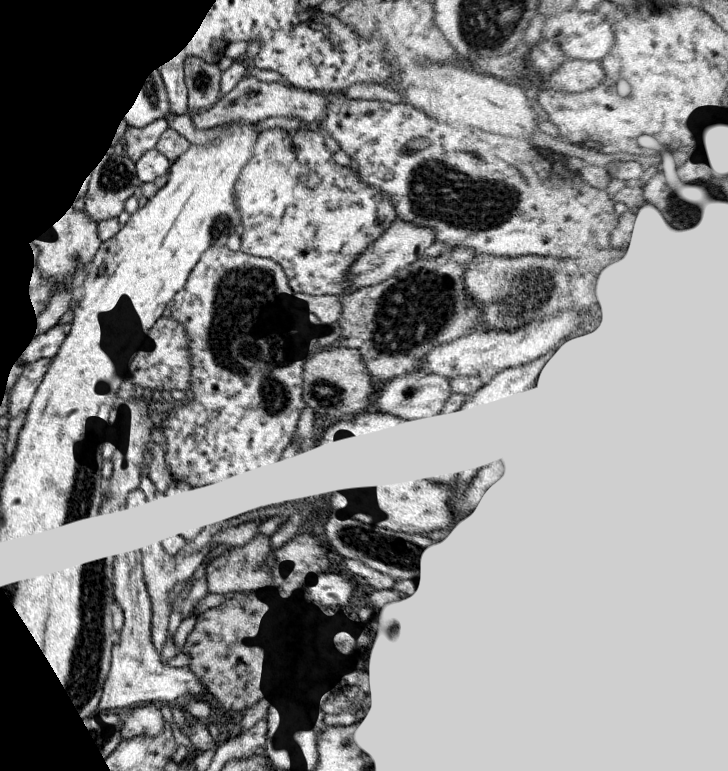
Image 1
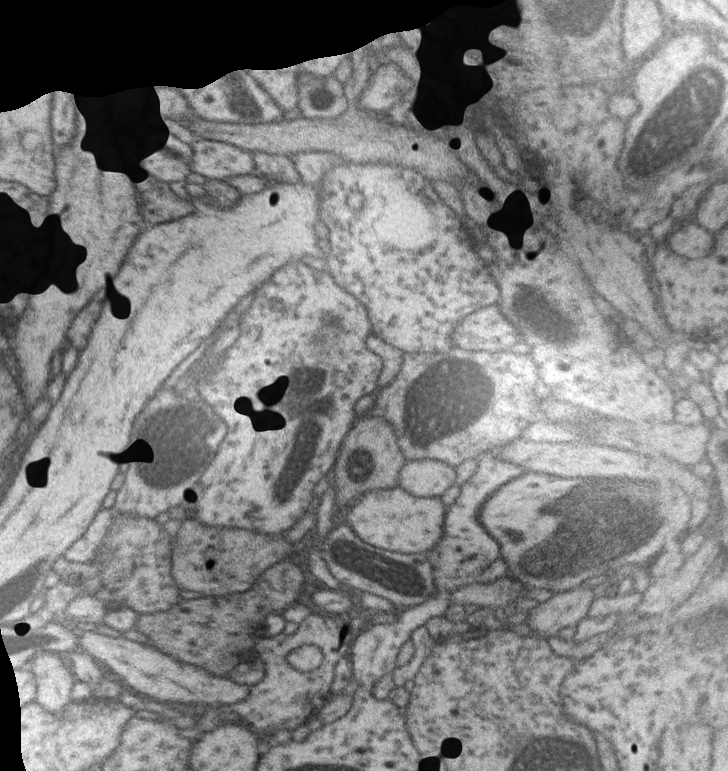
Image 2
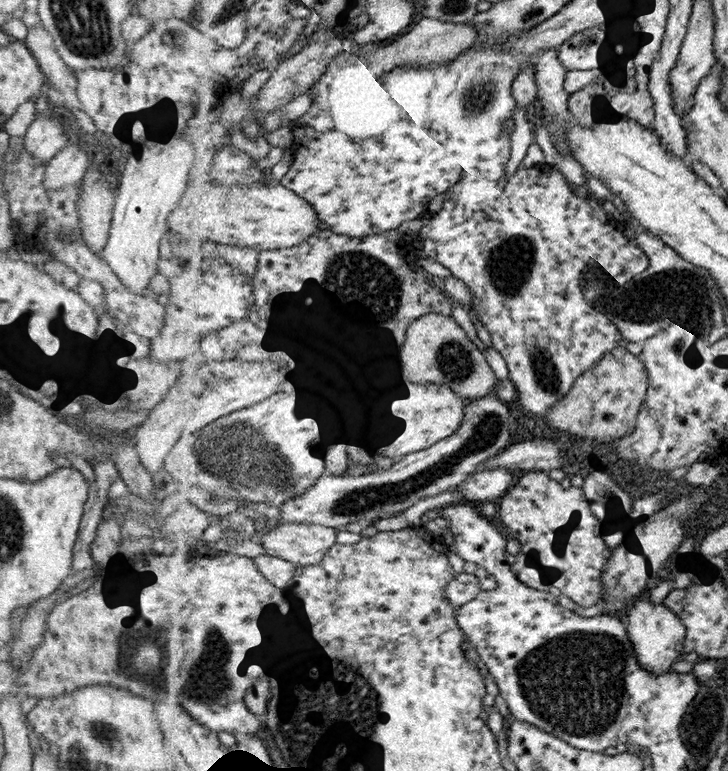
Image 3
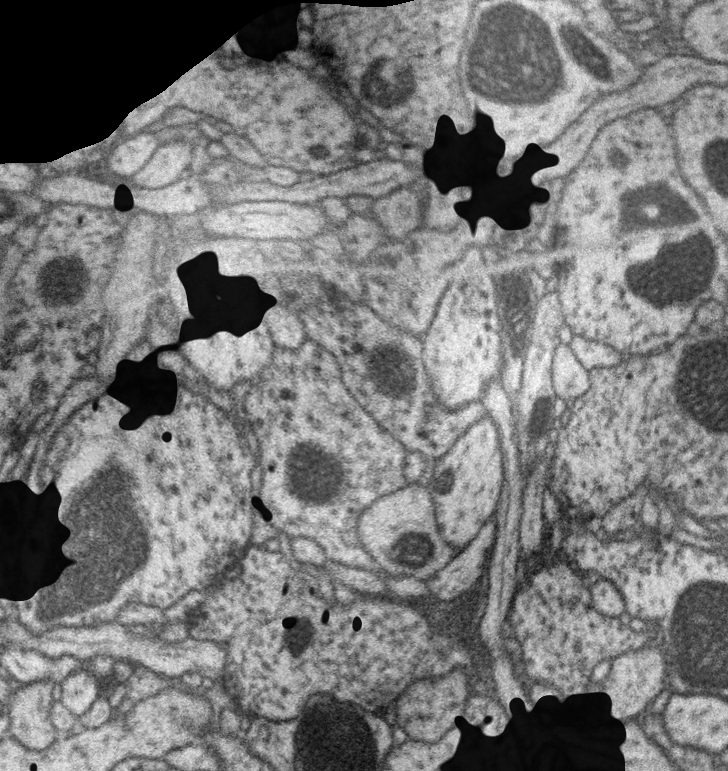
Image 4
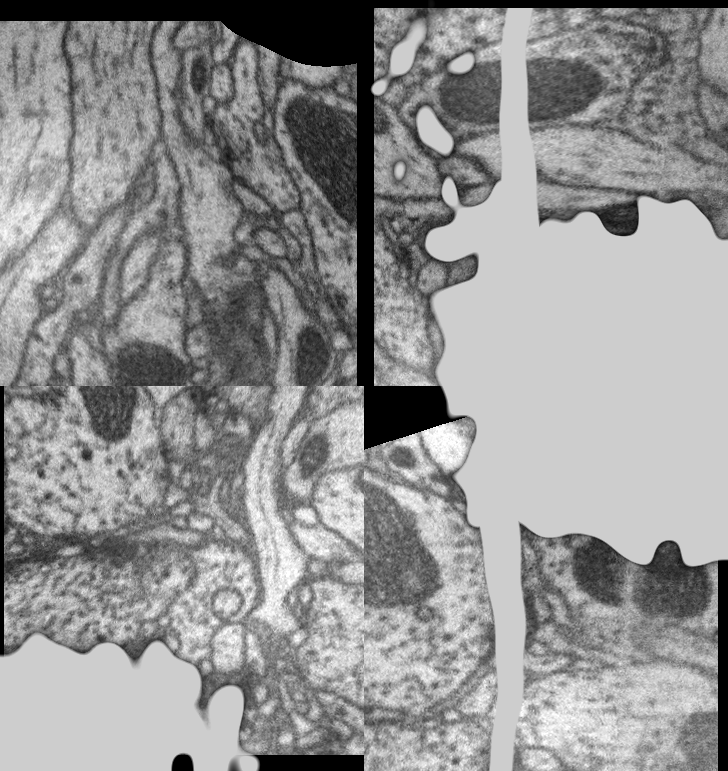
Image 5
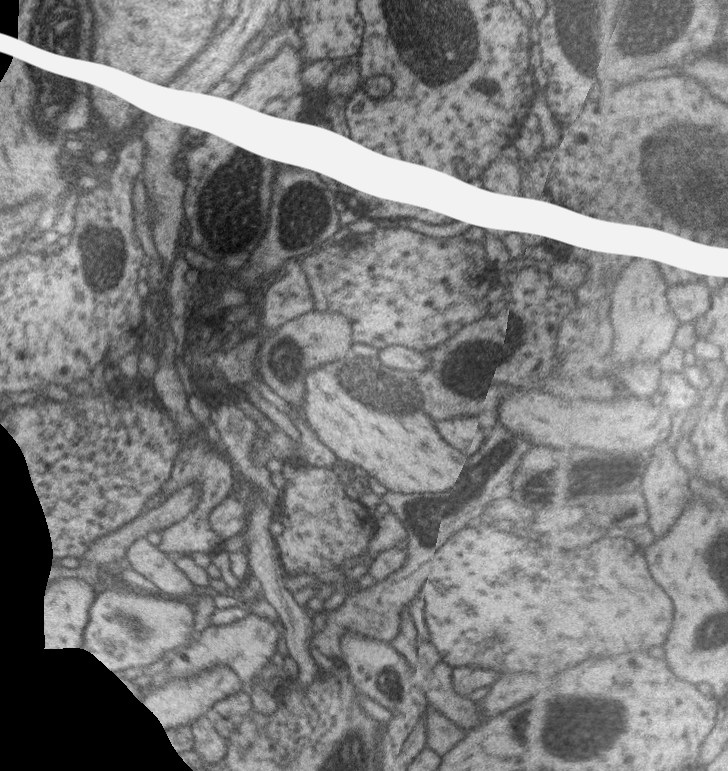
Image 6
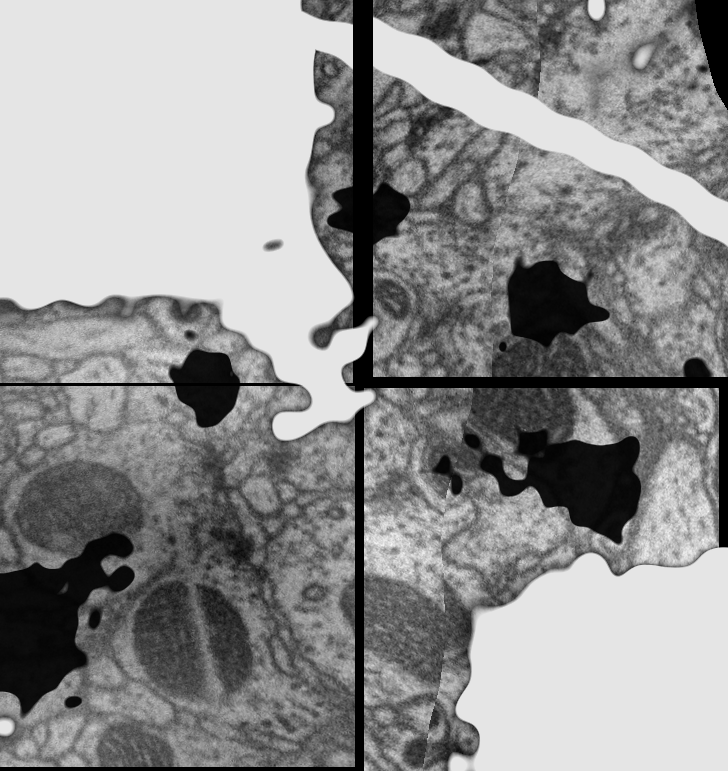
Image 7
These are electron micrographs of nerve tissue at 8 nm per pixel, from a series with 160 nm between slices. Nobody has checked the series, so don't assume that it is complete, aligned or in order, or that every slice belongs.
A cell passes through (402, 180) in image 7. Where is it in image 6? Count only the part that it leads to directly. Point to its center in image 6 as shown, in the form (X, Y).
(228, 519)

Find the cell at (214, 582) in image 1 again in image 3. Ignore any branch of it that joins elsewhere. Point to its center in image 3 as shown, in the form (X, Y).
(605, 403)

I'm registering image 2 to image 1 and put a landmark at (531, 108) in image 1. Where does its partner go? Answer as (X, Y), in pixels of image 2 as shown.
(635, 262)

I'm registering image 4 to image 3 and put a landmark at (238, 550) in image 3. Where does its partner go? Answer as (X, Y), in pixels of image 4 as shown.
(562, 312)

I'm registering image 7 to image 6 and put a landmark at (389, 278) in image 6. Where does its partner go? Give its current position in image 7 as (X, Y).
(339, 437)

